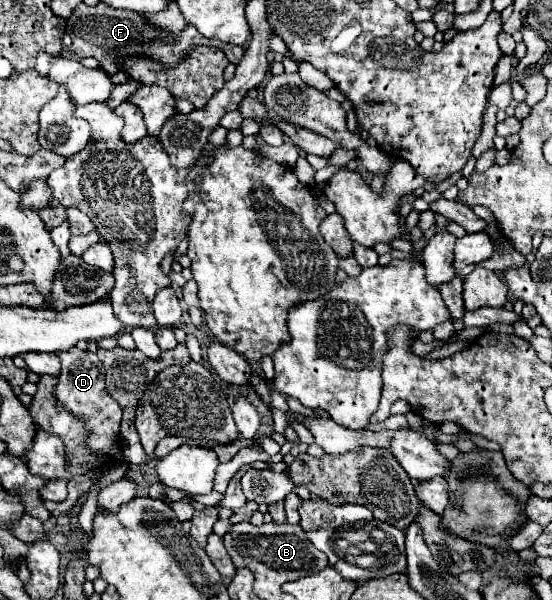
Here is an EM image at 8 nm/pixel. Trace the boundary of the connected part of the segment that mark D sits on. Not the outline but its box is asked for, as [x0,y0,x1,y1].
[54,348,122,460]

